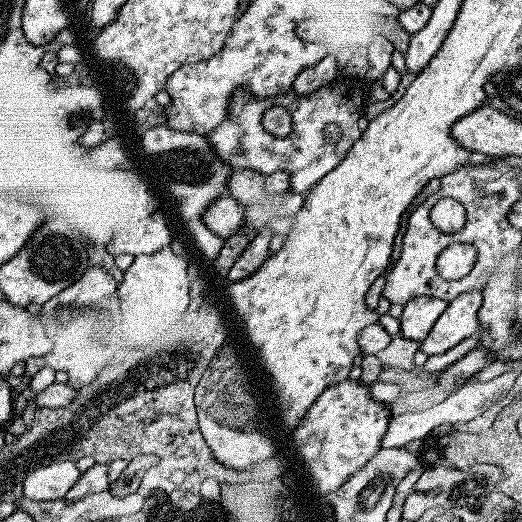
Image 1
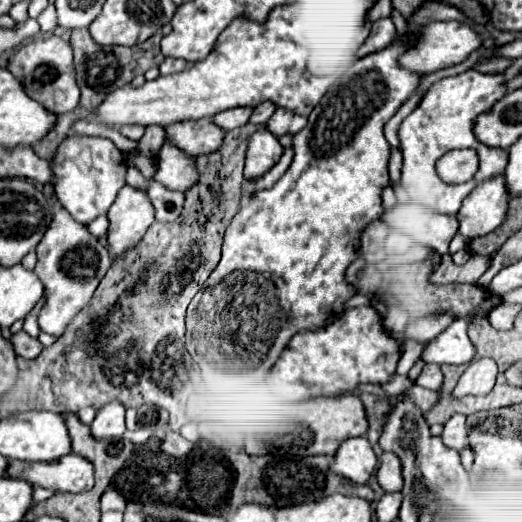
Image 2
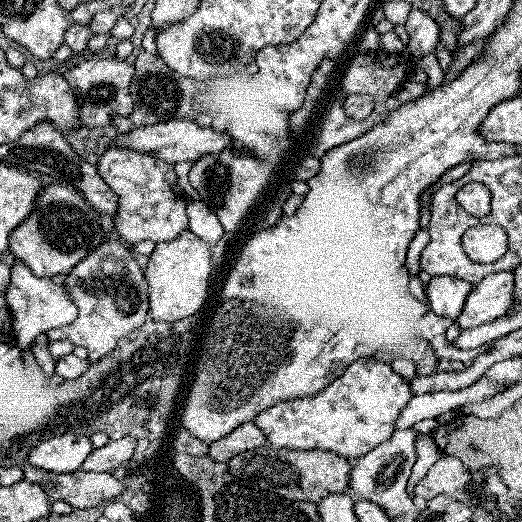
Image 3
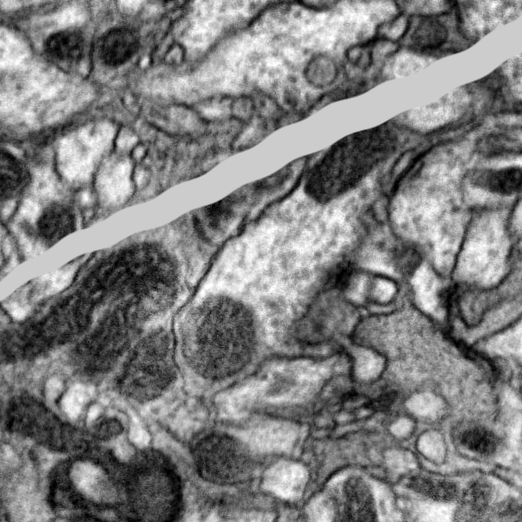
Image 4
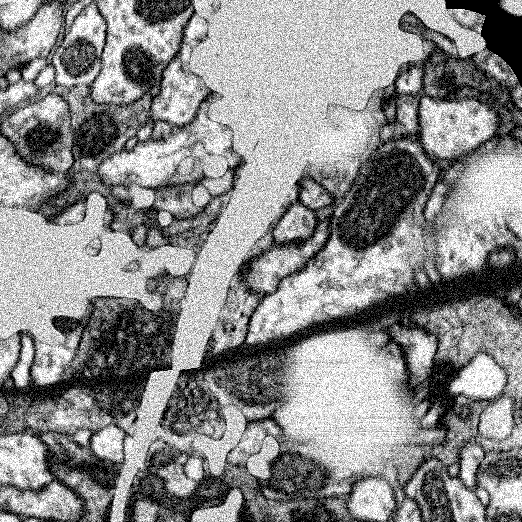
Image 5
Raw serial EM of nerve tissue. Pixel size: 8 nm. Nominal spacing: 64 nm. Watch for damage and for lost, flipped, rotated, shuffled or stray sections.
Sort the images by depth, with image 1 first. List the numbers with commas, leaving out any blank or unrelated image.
1, 3, 2, 5, 4

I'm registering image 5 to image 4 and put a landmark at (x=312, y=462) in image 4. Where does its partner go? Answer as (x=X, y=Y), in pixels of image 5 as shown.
(x=387, y=475)

